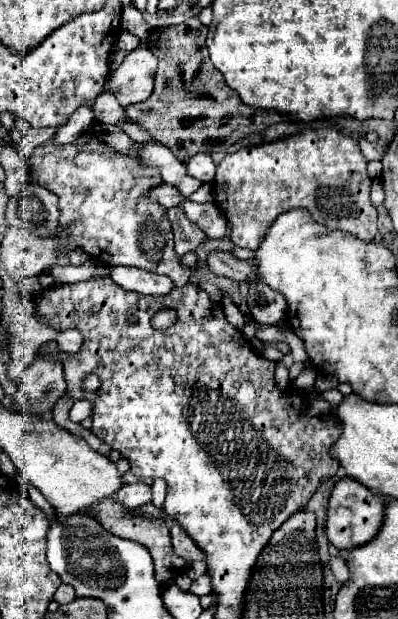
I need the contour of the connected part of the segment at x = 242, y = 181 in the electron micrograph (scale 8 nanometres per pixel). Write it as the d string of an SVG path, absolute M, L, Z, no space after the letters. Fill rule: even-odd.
M328 126L318 130L308 128L274 142L266 142L258 146L242 146L234 154L226 154L224 160L218 164L216 178L212 182L214 204L232 226L230 240L234 242L234 246L248 248L248 250L258 248L274 216L292 208L306 208L316 222L332 230L354 234L364 242L374 242L378 226L376 226L376 208L370 204L372 180L366 172L366 164L368 160L362 156L358 142L352 140L350 136Z

